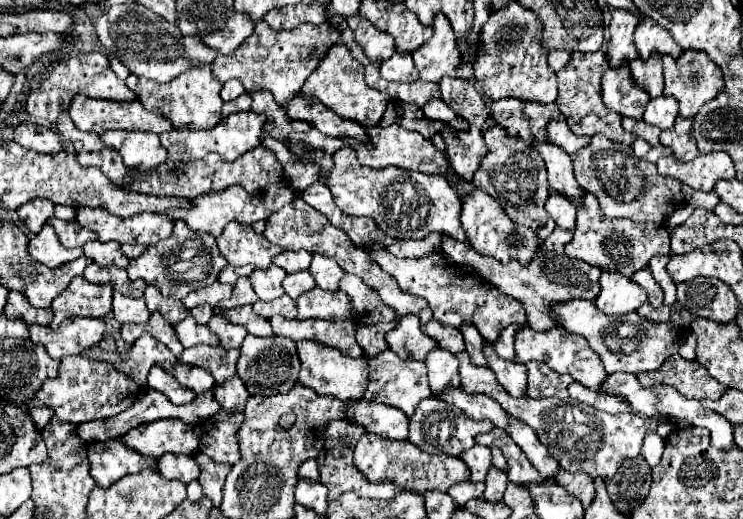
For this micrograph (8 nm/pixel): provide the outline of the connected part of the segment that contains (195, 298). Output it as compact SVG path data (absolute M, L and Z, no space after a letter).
M212 283L204 289L198 289L198 291L192 291L186 299L184 299L184 305L188 309L194 309L196 305L200 303L208 303L212 307L216 307L222 299L228 299L232 295L232 285L224 285L224 283Z

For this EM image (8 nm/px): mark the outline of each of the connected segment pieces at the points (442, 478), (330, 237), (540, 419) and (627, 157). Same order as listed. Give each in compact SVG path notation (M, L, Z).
M362 435L354 447L354 465L360 469L362 475L368 477L372 483L382 483L382 481L392 481L400 489L406 491L448 491L454 483L468 481L470 473L466 463L460 457L450 457L450 455L428 455L420 451L416 445L410 441L386 441L376 435Z
M296 197L296 201L284 205L284 209L276 211L272 217L268 217L266 221L266 231L264 231L264 237L274 243L274 245L280 245L282 249L288 249L288 251L308 251L308 253L320 253L320 255L326 255L326 257L332 257L336 259L336 263L352 273L352 275L358 275L362 277L362 281L372 287L374 291L380 293L382 301L394 309L396 317L404 317L404 315L418 315L420 317L420 323L426 325L430 319L432 319L432 311L428 309L428 303L422 299L422 297L412 297L408 293L402 293L396 279L392 279L384 269L380 269L380 265L376 265L376 261L372 261L372 257L362 249L362 247L356 247L350 237L334 227L320 211L312 209L306 201L302 201L300 197Z
M466 351L458 353L456 357L460 357L460 377L462 377L462 387L466 389L466 393L488 395L494 401L498 401L506 413L528 423L536 431L538 439L548 447L552 457L560 463L562 469L570 473L584 471L592 479L596 477L608 479L616 473L624 457L636 457L642 451L642 441L646 437L646 421L640 415L634 415L634 413L610 415L604 411L596 411L580 401L558 399L558 397L544 399L544 401L536 401L526 395L512 397L498 383L492 369L472 365Z
M596 135L592 137L590 145L570 157L574 163L576 181L584 191L596 193L600 209L608 219L664 223L676 209L684 205L684 197L680 197L680 181L660 175L656 165L636 157L630 145L614 143L602 135Z

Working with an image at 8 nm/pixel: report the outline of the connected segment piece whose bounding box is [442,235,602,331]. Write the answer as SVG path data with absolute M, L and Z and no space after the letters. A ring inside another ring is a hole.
M448 235L442 237L442 251L450 255L458 265L468 265L478 271L488 283L492 283L504 295L520 301L528 313L528 323L535 331L545 331L554 323L544 309L554 301L572 301L572 299L594 299L600 293L600 269L592 267L584 261L570 259L566 253L542 253L540 245L534 259L528 265L520 265L518 261L500 263L492 257L476 253L468 243L456 241Z

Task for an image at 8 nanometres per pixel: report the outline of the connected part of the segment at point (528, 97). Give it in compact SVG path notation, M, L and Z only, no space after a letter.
M516 1L508 3L504 9L492 9L488 21L480 29L480 57L474 65L476 85L486 97L494 101L506 97L540 103L556 101L558 81L556 73L548 67L550 49L544 47L540 25L538 15Z

